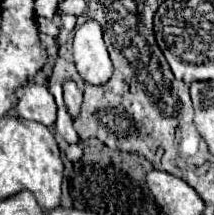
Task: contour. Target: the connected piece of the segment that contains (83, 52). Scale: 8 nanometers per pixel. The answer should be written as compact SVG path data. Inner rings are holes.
M90 20L76 28L74 34L74 64L80 78L88 84L102 86L110 80L114 66L102 40L100 24Z

